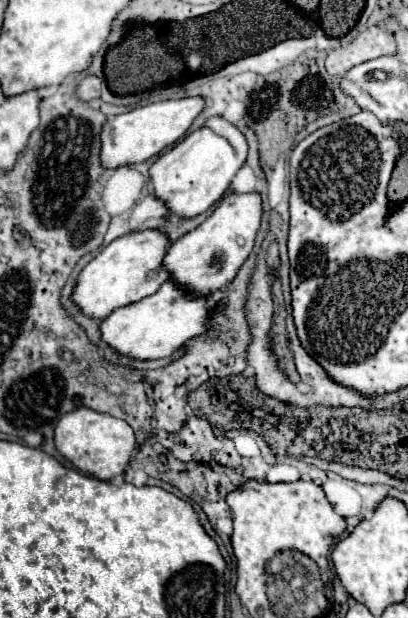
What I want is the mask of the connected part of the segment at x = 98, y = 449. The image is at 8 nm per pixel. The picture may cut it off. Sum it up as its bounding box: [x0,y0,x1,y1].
[54,406,136,480]

